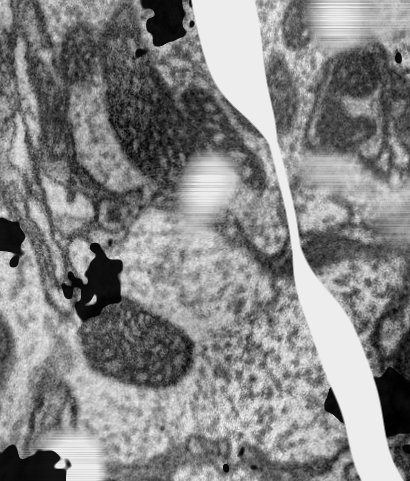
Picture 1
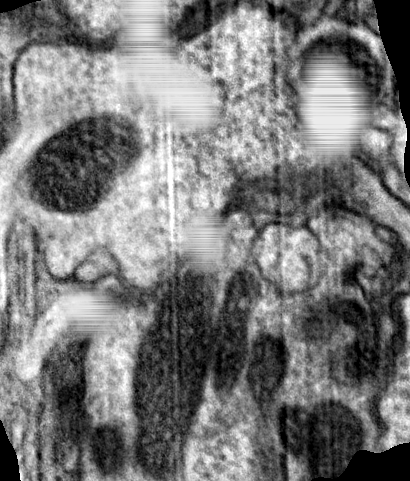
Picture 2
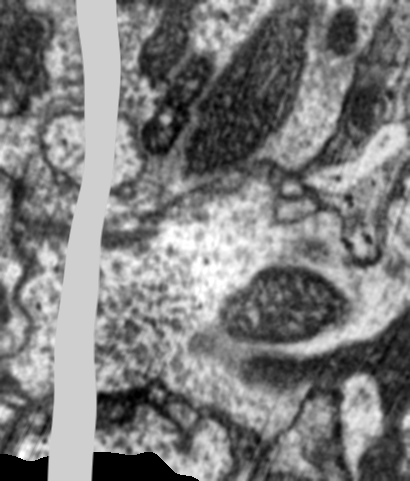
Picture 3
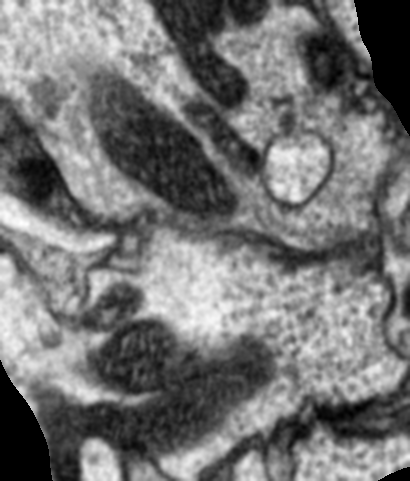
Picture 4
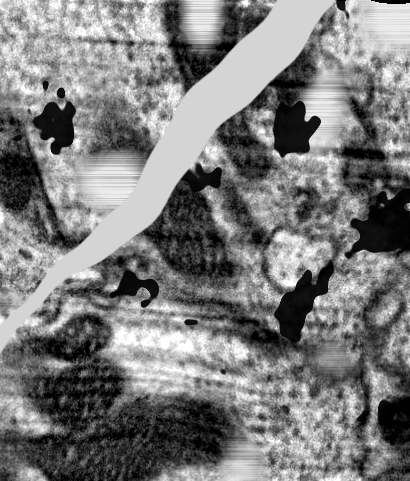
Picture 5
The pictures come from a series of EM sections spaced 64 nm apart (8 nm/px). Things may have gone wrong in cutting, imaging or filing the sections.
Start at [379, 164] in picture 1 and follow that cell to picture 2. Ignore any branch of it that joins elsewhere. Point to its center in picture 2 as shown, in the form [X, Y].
[371, 285]

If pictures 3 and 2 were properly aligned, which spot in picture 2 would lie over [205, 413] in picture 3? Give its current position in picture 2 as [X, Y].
[107, 43]

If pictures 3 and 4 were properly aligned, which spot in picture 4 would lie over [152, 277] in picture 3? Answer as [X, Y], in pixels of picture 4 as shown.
[292, 297]

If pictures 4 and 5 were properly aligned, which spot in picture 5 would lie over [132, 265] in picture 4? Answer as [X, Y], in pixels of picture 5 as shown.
[109, 303]

